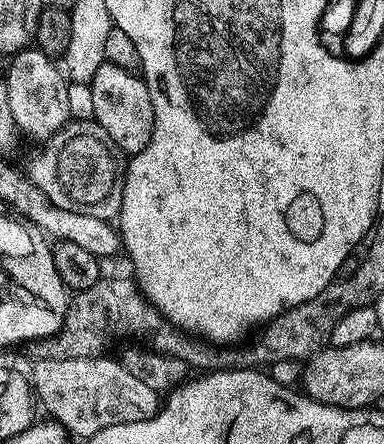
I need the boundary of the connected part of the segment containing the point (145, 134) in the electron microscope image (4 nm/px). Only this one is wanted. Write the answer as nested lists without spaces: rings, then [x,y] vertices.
[[[104,62],[96,69],[96,77],[90,82],[92,89],[92,109],[94,122],[98,123],[116,141],[122,154],[129,157],[140,153],[148,145],[154,128],[152,97],[141,75],[133,75],[116,65]]]

